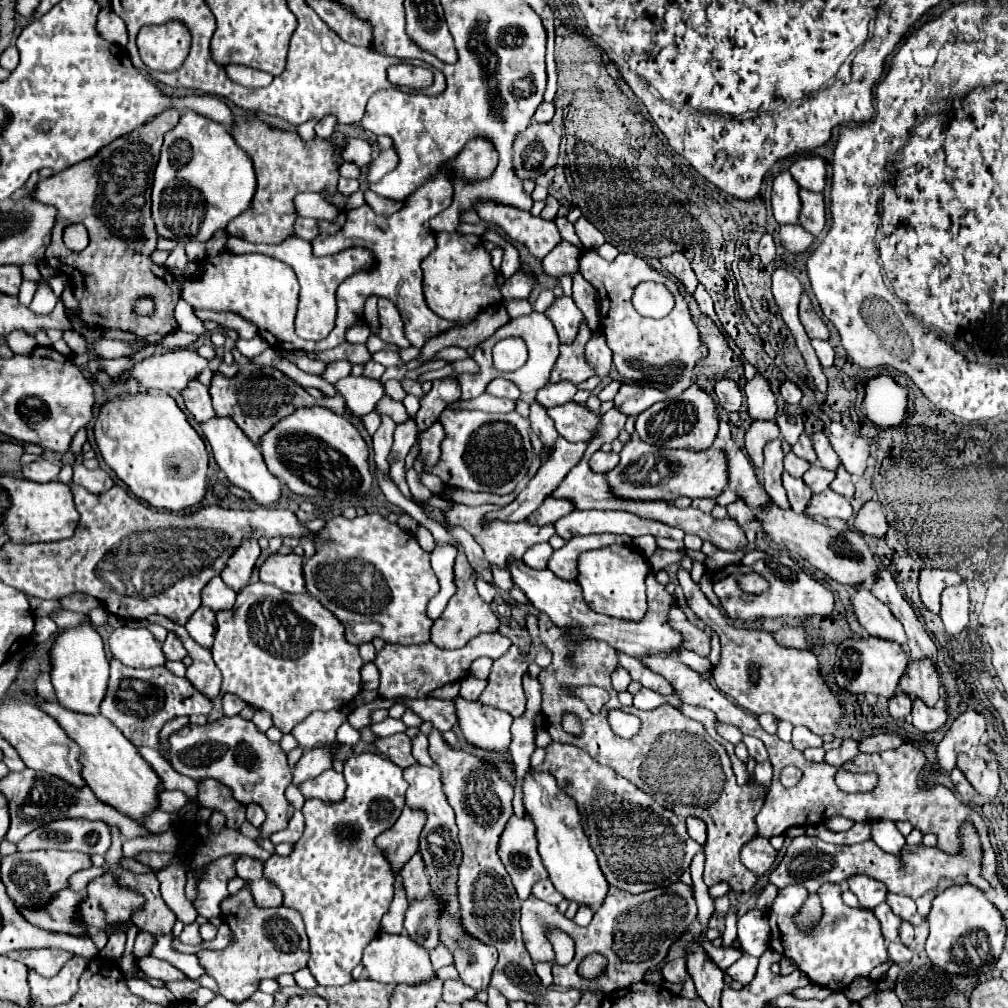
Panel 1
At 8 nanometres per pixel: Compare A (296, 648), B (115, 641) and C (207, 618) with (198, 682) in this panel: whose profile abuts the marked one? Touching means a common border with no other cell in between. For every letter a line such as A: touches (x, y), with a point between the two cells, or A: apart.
A: touches (219, 670)
B: touches (138, 626)
C: touches (194, 639)

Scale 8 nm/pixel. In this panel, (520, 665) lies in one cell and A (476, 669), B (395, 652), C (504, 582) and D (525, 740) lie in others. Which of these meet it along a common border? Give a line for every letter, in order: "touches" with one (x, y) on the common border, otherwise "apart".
A: touches (490, 671)
B: touches (504, 653)
C: apart
D: touches (525, 697)

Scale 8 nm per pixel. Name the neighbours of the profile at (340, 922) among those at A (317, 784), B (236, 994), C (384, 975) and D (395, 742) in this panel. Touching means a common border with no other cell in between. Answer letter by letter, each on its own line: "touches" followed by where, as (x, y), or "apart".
A: touches (332, 803)
B: touches (304, 929)
C: touches (367, 945)
D: touches (390, 760)

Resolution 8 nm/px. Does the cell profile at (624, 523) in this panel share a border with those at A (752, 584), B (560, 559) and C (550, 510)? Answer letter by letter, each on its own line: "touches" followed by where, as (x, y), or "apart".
A: apart
B: touches (602, 532)
C: touches (563, 516)

